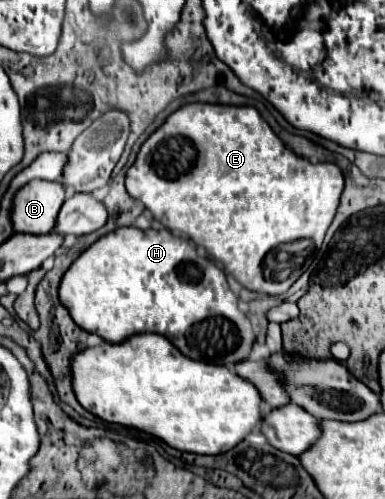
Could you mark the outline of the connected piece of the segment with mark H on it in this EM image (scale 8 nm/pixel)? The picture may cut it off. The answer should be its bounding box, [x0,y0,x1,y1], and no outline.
[60,227,256,369]

